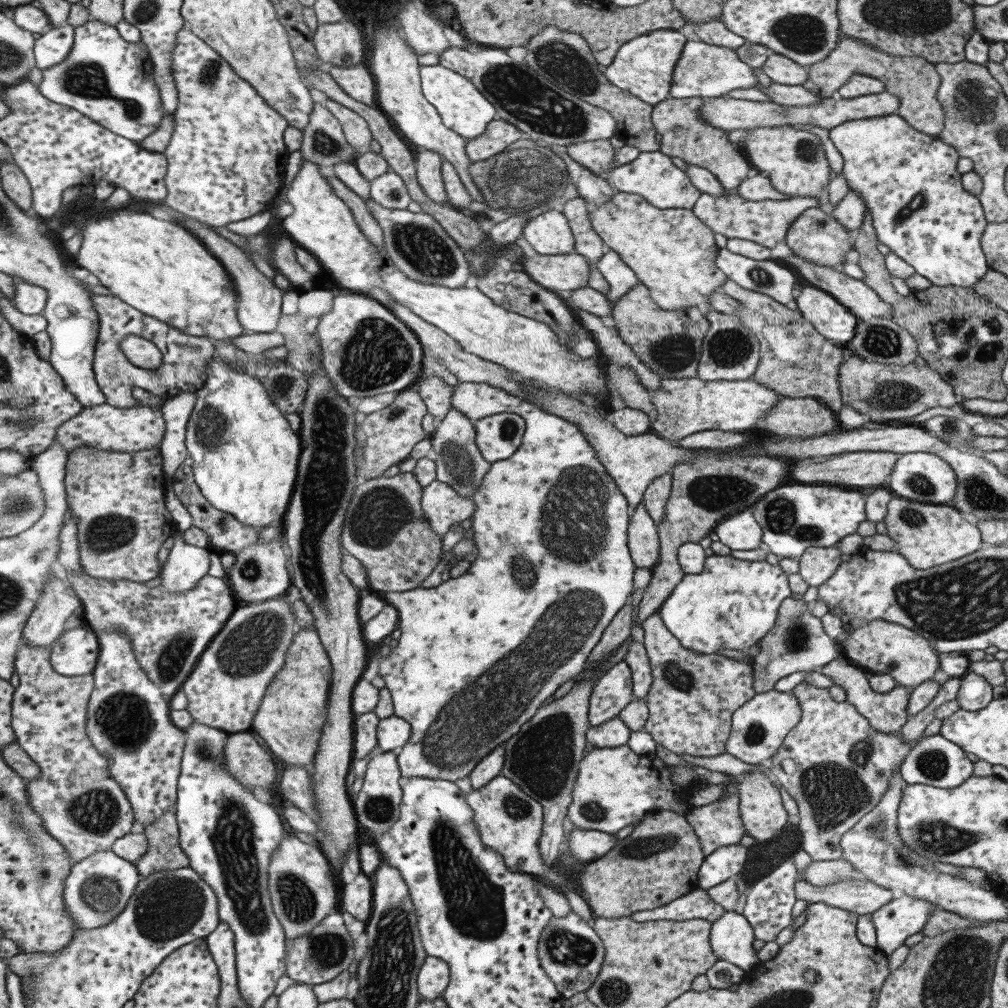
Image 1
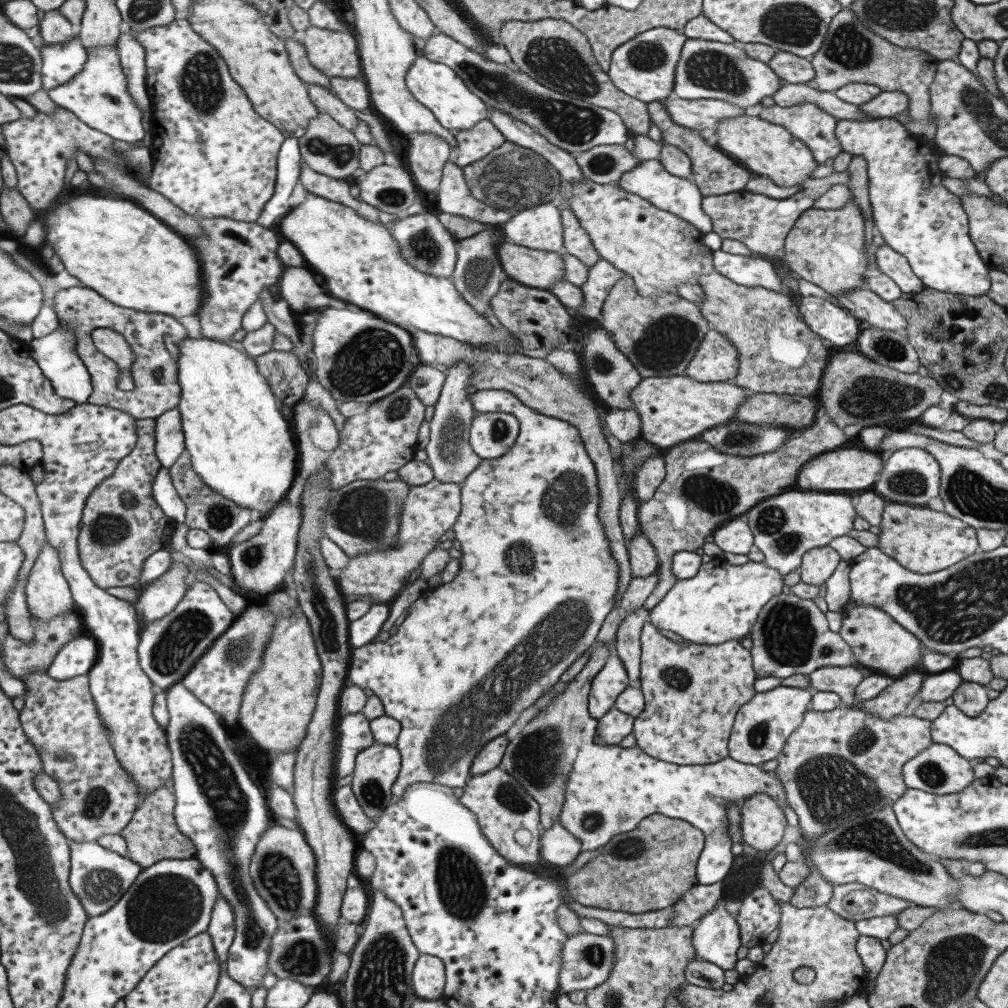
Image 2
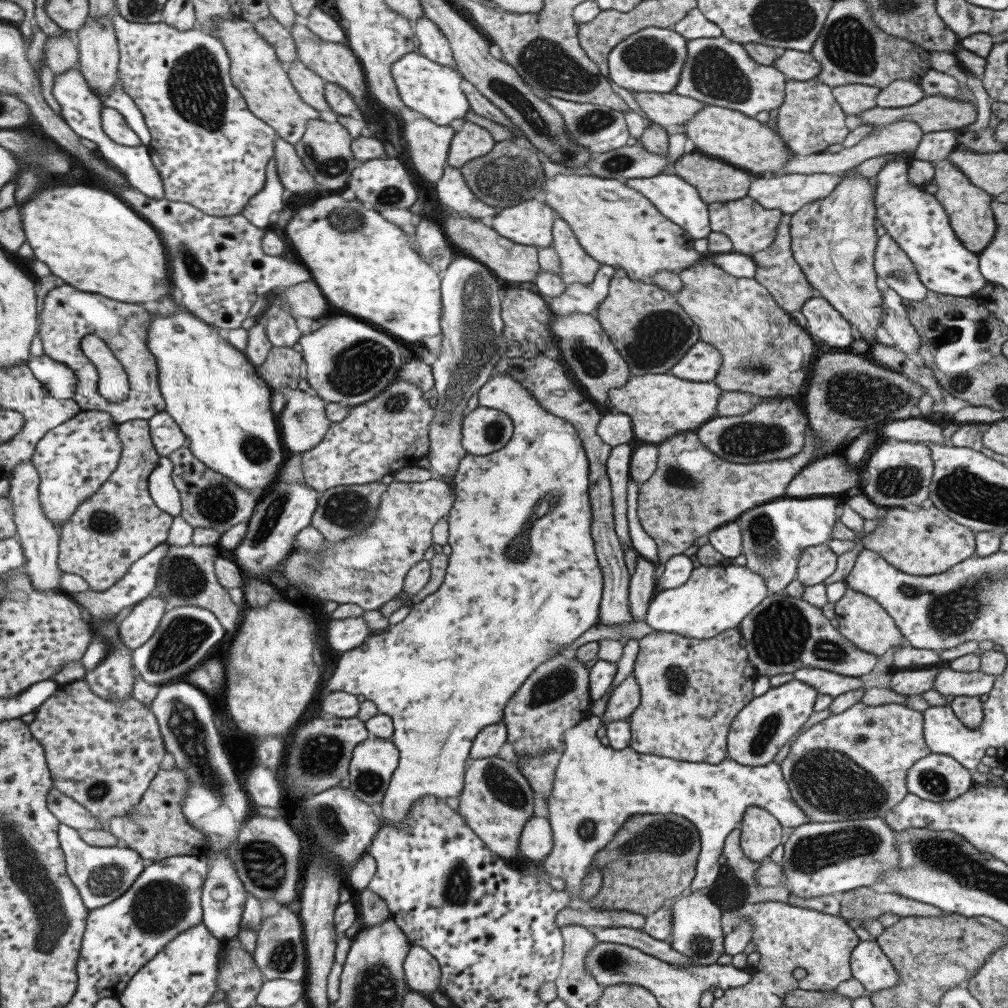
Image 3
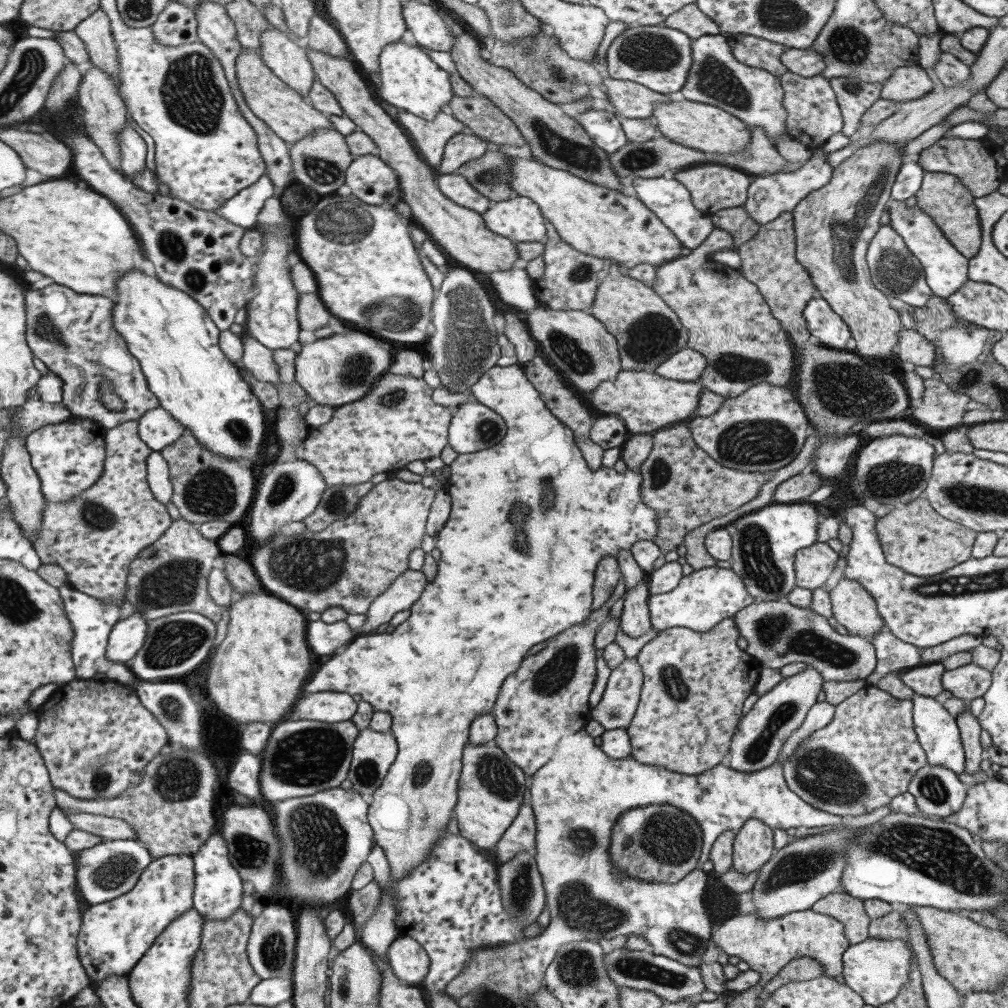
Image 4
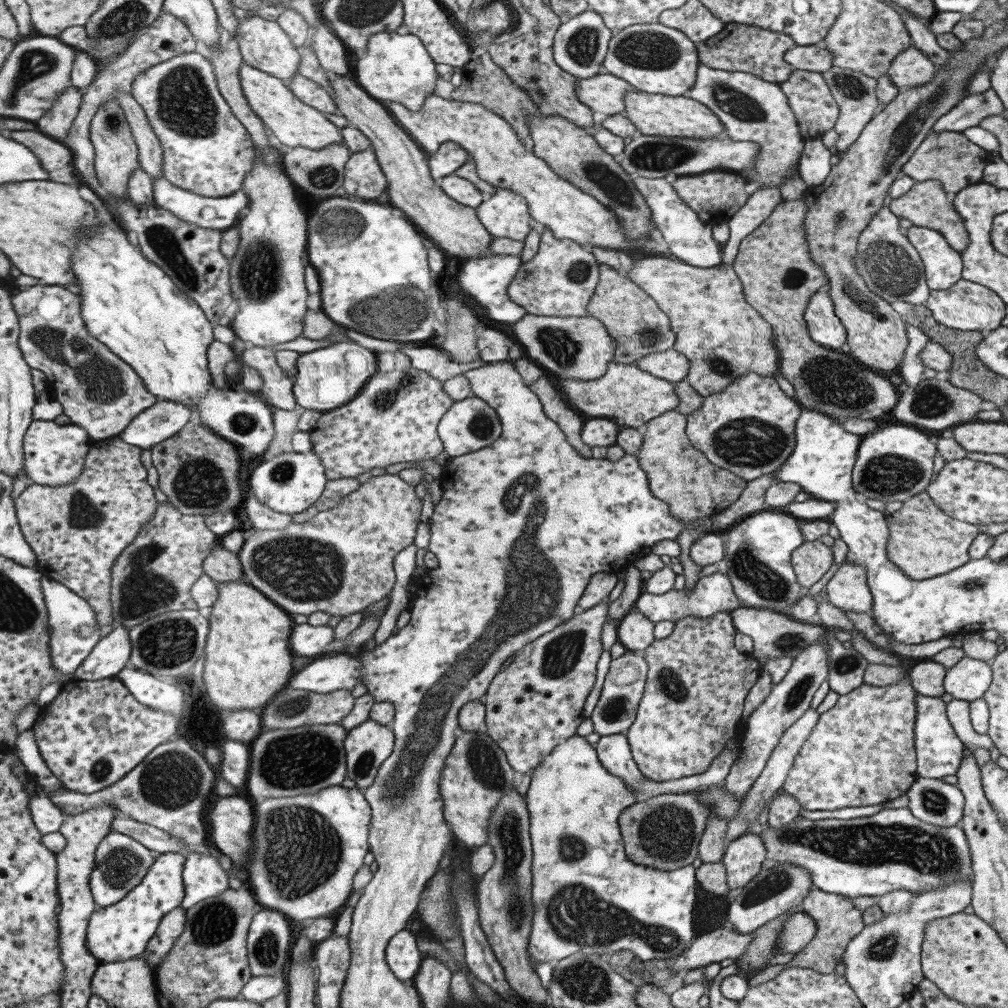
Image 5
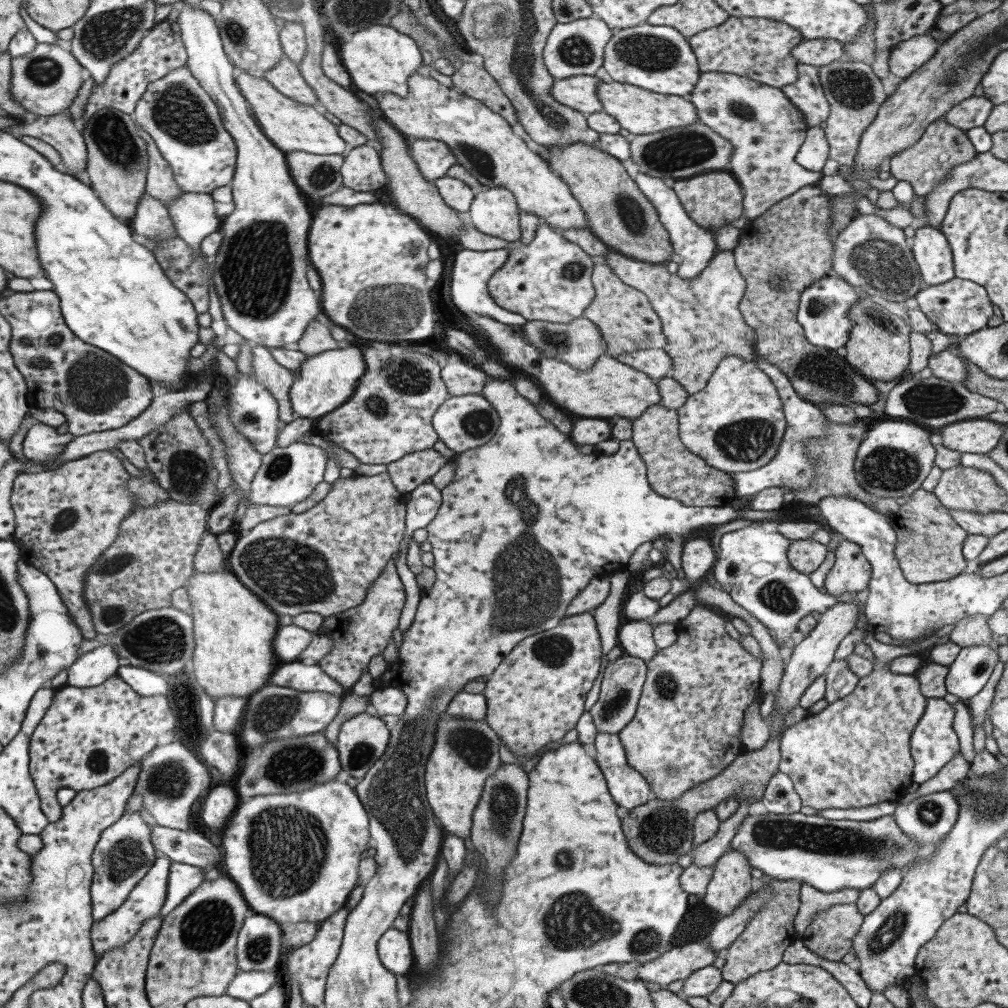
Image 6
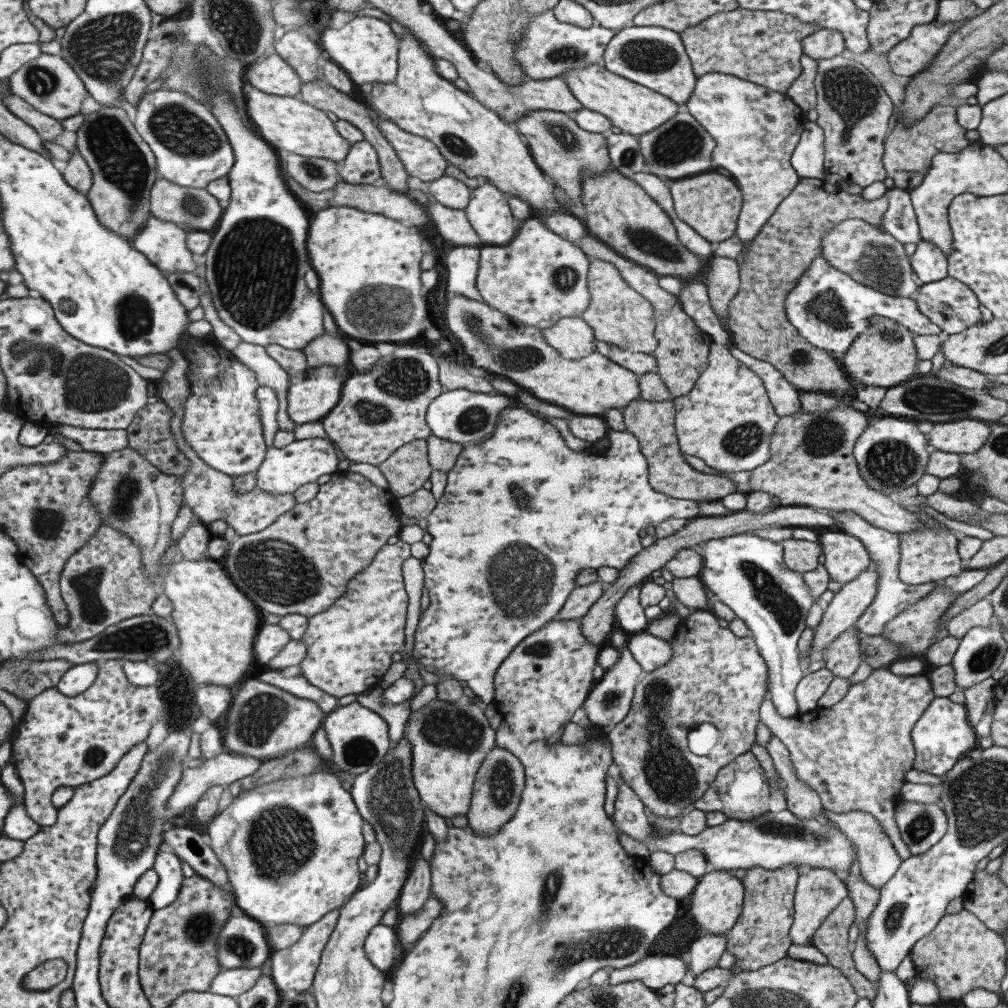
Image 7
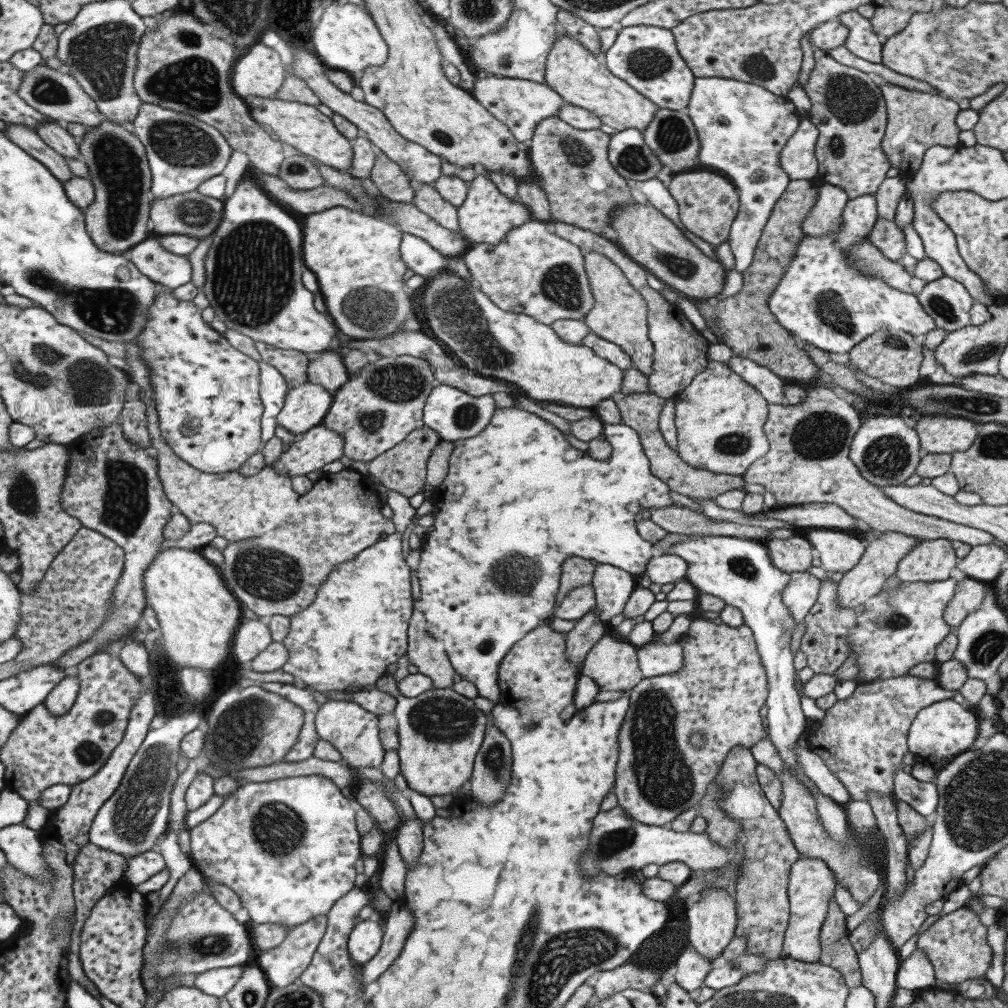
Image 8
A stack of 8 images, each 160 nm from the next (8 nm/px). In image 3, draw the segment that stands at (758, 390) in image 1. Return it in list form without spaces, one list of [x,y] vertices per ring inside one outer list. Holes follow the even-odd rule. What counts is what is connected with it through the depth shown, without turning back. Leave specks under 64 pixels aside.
[[[669,373],[630,375],[621,388],[608,392],[608,404],[615,412],[629,416],[632,433],[644,443],[658,444],[679,432],[695,431],[716,414],[722,390],[713,382],[689,382]]]

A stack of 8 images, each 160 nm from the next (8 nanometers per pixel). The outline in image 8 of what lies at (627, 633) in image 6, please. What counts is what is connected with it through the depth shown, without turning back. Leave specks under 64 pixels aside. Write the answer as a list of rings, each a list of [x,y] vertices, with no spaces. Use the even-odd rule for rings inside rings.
[[[653,641],[636,648],[636,661],[642,678],[669,674],[681,668],[681,646]]]

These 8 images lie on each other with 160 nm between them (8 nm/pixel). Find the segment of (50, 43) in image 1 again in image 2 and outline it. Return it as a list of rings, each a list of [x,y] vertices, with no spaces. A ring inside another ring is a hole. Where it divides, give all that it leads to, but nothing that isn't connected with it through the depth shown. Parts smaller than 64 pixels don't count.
[[[79,35],[77,38],[69,40],[67,44],[44,46],[41,52],[44,61],[43,88],[46,92],[75,80],[75,76],[79,76],[79,72],[83,72],[83,67],[89,60],[88,52]]]

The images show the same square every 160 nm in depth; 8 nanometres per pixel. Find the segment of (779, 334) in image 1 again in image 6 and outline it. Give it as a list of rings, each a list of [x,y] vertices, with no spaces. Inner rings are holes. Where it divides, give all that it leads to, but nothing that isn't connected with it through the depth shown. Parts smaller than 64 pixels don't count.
[[[612,250],[608,251],[600,261],[612,268],[623,284],[635,288],[647,297],[651,308],[659,317],[661,330],[666,338],[666,345],[662,349],[672,360],[672,369],[668,376],[678,382],[687,394],[697,393],[707,384],[707,379],[724,356],[738,356],[747,361],[753,361],[757,357],[754,351],[754,330],[742,320],[742,314],[738,309],[745,283],[735,266],[732,251],[717,251],[705,268],[696,277],[690,279],[682,279],[676,273],[669,273],[665,269],[665,263],[646,263]],[[659,403],[650,406],[631,420],[630,441],[635,445],[640,459],[646,466],[646,479],[653,492],[681,502],[685,507],[723,507],[737,498],[733,479],[726,472],[717,470],[696,454],[689,452],[678,440],[676,410]]]

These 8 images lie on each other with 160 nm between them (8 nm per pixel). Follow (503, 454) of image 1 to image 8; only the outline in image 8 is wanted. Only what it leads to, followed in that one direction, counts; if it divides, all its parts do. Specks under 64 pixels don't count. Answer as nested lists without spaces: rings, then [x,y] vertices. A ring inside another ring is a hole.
[[[438,384],[425,405],[424,424],[436,430],[443,441],[455,442],[481,434],[489,426],[495,410],[497,402],[491,395],[475,396],[451,385]]]

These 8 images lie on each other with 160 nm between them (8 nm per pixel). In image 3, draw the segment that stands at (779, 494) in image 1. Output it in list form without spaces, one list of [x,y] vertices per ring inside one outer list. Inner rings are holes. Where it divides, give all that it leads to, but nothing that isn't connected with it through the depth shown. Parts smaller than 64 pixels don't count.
[[[782,496],[745,511],[734,521],[741,532],[740,550],[746,560],[745,568],[765,580],[769,594],[782,593],[796,578],[797,560],[803,550],[829,540],[839,508],[831,497],[794,499]]]

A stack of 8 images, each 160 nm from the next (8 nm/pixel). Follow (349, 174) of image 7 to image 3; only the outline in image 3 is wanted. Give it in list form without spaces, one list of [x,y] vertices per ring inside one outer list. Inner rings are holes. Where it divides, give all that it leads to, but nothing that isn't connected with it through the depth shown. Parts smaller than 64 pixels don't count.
[[[385,156],[363,163],[352,172],[347,187],[354,192],[358,200],[369,204],[371,208],[376,208],[379,212],[385,212],[385,210],[391,210],[391,208],[406,209],[417,202],[415,182],[413,182],[407,166],[397,158]]]

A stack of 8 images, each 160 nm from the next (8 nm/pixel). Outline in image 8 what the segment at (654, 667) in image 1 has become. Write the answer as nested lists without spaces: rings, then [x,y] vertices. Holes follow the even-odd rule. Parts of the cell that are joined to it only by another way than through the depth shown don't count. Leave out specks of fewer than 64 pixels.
[[[691,619],[690,621],[691,624],[689,624],[687,632],[679,636],[679,639],[675,641],[681,646],[682,650],[681,668],[669,674],[642,678],[633,688],[627,690],[628,707],[617,733],[618,757],[616,760],[617,764],[613,785],[613,790],[617,797],[617,805],[619,805],[626,812],[626,815],[629,815],[633,820],[637,820],[637,822],[649,826],[665,826],[684,810],[691,808],[694,804],[698,804],[704,793],[710,789],[710,785],[714,777],[718,774],[727,752],[734,746],[742,746],[743,748],[750,749],[758,740],[766,736],[761,726],[759,708],[761,708],[765,702],[768,688],[765,669],[756,651],[751,630],[743,624],[737,628],[732,628],[725,624],[719,624],[719,626],[717,626],[717,624],[713,624],[707,619]],[[693,733],[701,733],[704,736],[704,744],[692,746],[692,744],[690,744],[690,736]]]

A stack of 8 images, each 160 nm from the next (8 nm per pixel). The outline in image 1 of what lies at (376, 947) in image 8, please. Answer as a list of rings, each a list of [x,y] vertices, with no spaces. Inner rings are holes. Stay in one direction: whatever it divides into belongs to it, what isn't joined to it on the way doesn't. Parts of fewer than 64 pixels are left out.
[[[428,956],[418,975],[418,989],[426,1001],[444,997],[452,980],[452,970],[446,960],[436,956]]]

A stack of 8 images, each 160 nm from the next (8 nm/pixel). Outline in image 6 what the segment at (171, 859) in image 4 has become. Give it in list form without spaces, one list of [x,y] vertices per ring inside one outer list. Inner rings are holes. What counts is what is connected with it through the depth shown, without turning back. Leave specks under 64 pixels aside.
[[[158,858],[151,867],[148,875],[133,889],[129,898],[112,915],[95,922],[92,928],[92,943],[95,951],[99,954],[106,954],[110,950],[116,950],[120,946],[126,946],[142,930],[142,926],[150,919],[161,914],[163,906],[167,902],[169,890],[169,877],[171,874],[172,862],[168,858]]]

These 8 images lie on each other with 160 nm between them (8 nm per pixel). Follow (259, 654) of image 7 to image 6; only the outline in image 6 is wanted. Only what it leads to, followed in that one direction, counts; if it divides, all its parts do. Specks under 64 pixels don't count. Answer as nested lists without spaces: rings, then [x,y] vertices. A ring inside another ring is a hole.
[[[281,626],[277,631],[274,649],[281,663],[293,663],[297,661],[300,654],[313,642],[316,634],[301,628],[301,626]]]

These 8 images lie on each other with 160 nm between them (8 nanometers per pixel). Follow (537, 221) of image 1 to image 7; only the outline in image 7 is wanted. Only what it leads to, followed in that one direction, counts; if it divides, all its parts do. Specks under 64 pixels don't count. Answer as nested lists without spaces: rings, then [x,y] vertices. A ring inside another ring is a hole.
[[[489,181],[479,188],[472,189],[472,199],[465,212],[479,236],[489,245],[503,246],[511,242],[521,225],[521,220],[517,220],[511,211],[506,194]]]

